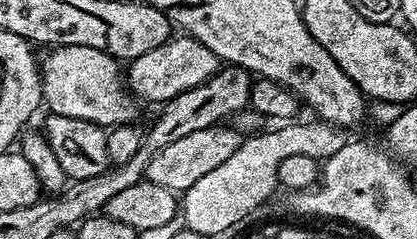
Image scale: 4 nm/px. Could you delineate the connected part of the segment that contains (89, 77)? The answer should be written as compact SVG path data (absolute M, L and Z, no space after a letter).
M55 46L46 54L49 55L45 59L40 59L39 69L41 96L49 114L87 120L102 128L138 121L138 103L123 77L123 66L118 59L90 46Z

